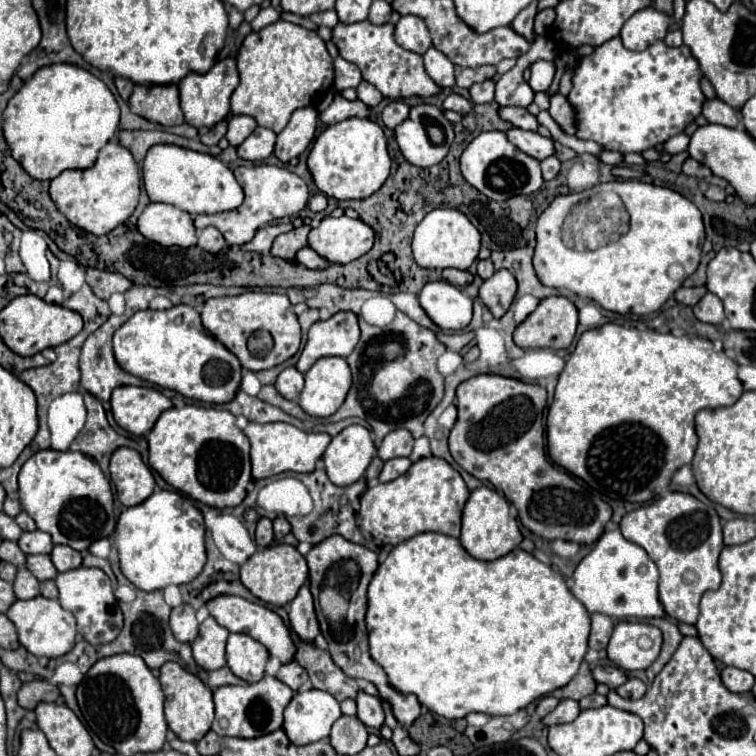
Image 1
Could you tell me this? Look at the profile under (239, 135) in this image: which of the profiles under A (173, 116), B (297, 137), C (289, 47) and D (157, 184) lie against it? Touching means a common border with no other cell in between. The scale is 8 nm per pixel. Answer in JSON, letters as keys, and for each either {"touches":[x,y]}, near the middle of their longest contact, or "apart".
{"A":"apart","B":"apart","C":{"touches":[249,116]},"D":"apart"}

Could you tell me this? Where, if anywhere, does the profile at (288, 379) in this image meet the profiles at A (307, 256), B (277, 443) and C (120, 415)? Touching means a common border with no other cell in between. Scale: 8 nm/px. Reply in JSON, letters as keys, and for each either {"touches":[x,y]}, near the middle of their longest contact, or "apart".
{"A":"apart","B":"apart","C":"apart"}

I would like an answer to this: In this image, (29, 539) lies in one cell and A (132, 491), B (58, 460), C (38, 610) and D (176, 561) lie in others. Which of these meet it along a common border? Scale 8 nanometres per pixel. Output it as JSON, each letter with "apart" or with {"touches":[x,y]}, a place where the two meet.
{"A":"apart","B":{"touches":[46,532]},"C":"apart","D":"apart"}

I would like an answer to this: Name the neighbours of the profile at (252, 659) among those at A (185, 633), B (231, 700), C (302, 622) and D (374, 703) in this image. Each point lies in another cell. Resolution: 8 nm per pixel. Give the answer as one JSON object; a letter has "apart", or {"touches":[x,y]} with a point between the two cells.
{"A":"apart","B":{"touches":[255,682]},"C":"apart","D":"apart"}

